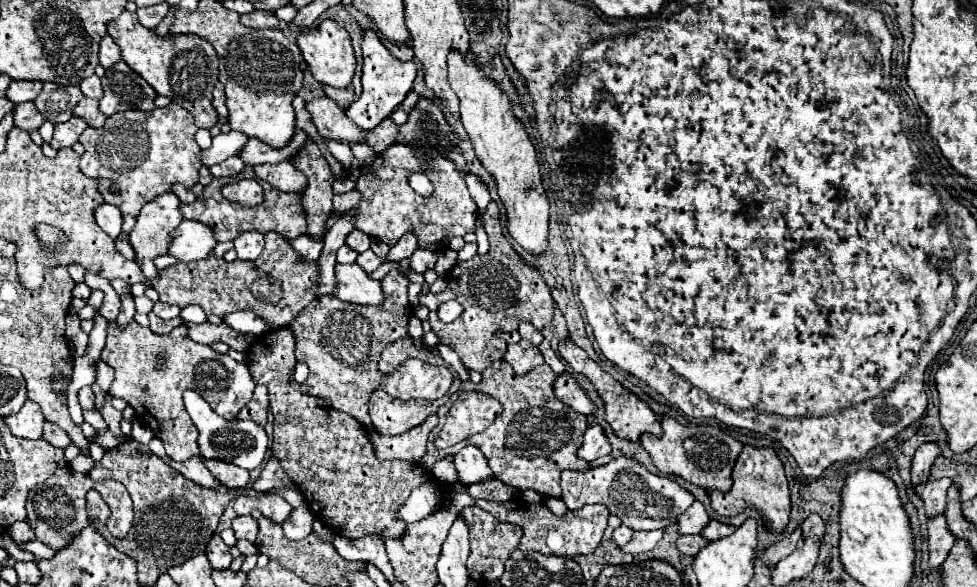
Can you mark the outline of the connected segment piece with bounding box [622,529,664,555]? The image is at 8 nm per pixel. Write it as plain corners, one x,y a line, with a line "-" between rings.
658,529
658,531
636,531
630,539
630,543
626,543
626,547
622,547
626,553
644,553
644,551
650,551
656,547
656,543
662,539
664,531

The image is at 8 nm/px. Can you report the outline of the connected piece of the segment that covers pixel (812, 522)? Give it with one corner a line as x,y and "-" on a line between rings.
808,515
806,521
802,523
802,533
804,533
804,539
810,537
810,535
818,535
818,537
824,537
824,521
818,519
818,515

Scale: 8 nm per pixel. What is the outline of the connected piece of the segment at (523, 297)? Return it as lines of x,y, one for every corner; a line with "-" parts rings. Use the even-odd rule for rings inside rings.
494,201
488,203
482,221
490,239
490,253
476,255
470,261
458,263
446,277
448,279
446,291
438,295
430,293
420,299
420,303
430,309
432,331
440,337
444,345
452,347
458,353
466,369
474,369
474,371
484,371
486,367
490,367
490,363
500,361
504,357
508,343
504,339
494,337
498,329
506,333
516,331
522,321
530,321
536,329
544,329
552,321
554,307
556,307
550,295
550,285
544,281
542,273
536,267
528,265
508,243
500,221
500,209
-
450,299
462,303
464,311
456,321
442,323
436,311
440,303

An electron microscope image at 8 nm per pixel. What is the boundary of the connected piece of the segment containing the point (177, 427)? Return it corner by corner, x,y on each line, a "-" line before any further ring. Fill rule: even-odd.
134,319
122,331
118,331
112,321
106,347
102,349
102,361
116,371
110,395
124,399
136,411
138,419
164,441
164,449
174,461
186,461
200,455
198,429
182,403
182,393
186,389
198,391
216,415
236,419
240,409
250,403
256,387
246,363
238,363
230,355
216,353
208,345
192,341
186,323
170,335
156,335
146,327
140,327
-
156,361
162,361
162,365
156,365

